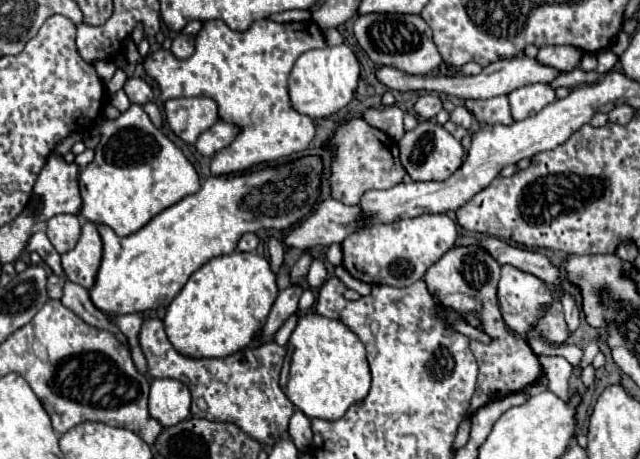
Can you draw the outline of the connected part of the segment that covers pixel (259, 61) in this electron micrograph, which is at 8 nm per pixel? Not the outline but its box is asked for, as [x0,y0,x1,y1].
[143,19,325,175]

